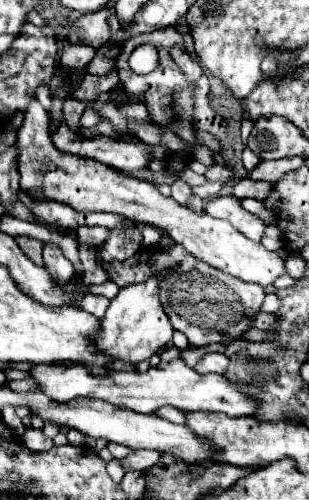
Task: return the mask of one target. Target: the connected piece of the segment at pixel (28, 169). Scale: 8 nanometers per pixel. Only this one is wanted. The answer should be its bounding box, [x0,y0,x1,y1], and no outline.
[17,99,285,287]

